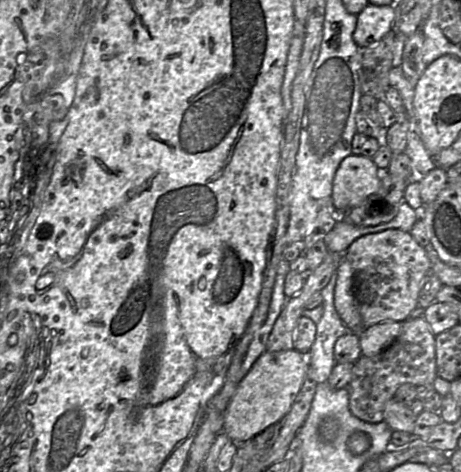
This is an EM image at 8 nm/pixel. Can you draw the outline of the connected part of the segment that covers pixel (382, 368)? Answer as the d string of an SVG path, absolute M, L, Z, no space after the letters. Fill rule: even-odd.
M423 316L408 318L402 323L400 336L381 353L361 356L353 367L353 377L348 386L350 410L357 418L369 422L384 421L385 403L395 396L403 384L431 385L437 377L435 335Z

